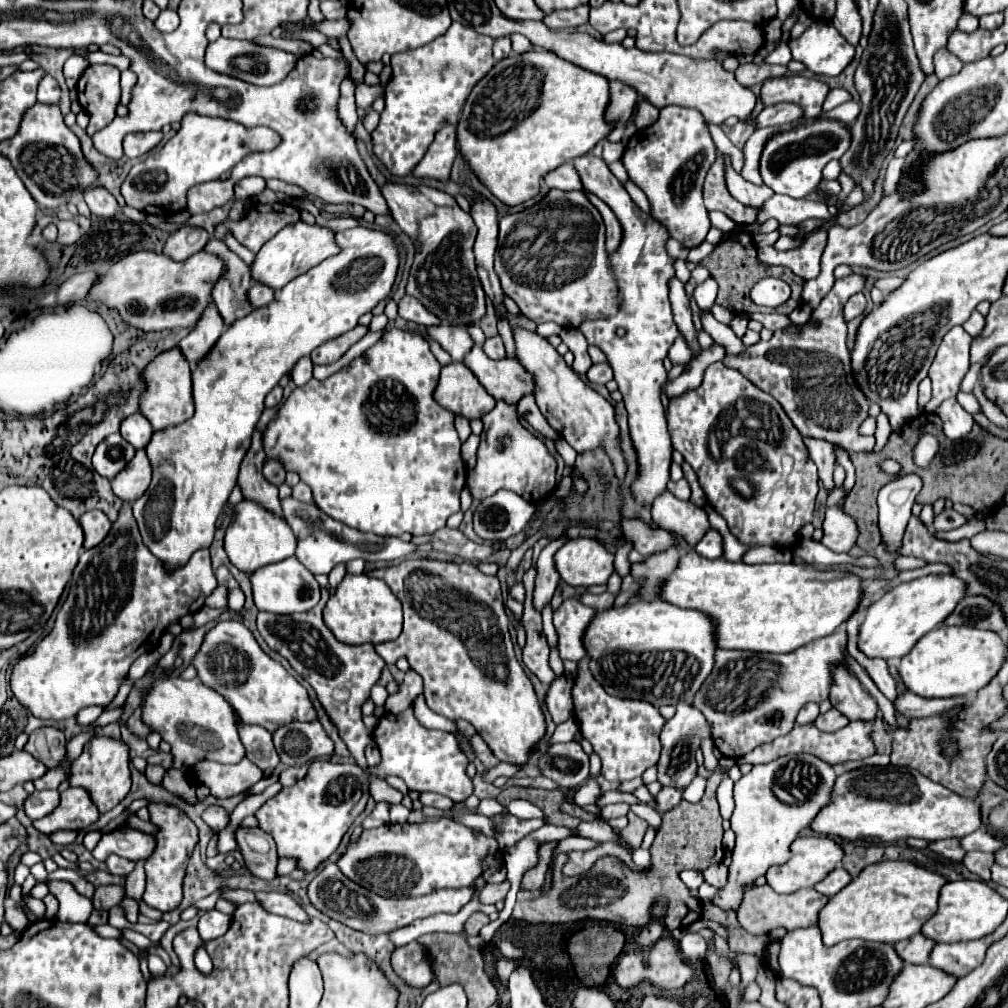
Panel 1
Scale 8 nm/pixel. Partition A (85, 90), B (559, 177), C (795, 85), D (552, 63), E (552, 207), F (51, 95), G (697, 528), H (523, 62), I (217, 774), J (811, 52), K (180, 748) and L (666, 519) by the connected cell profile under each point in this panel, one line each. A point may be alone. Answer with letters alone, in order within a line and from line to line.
A
B
C
D H
E
F
G L
I
J
K

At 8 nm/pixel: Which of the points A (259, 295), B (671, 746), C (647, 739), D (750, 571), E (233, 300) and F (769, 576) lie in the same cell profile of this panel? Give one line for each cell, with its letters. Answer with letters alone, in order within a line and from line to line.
A
B
C
D F
E

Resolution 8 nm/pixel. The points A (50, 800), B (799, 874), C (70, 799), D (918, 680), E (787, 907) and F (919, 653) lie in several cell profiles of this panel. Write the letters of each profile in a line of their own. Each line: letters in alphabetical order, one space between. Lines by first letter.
A
B
C
D F
E

